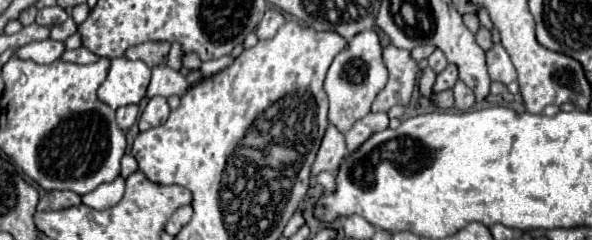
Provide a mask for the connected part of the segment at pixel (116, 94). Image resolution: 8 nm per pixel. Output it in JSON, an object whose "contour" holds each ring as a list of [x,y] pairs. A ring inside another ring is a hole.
{"contour":[[[116,57],[110,61],[110,71],[106,81],[98,89],[98,99],[112,109],[130,103],[140,103],[146,97],[148,83],[150,67],[144,61]]]}

